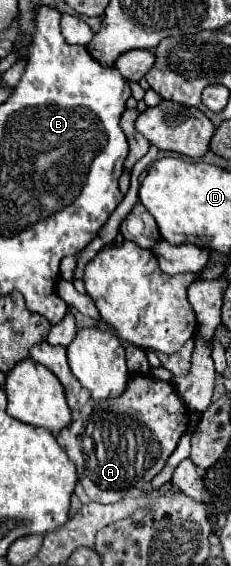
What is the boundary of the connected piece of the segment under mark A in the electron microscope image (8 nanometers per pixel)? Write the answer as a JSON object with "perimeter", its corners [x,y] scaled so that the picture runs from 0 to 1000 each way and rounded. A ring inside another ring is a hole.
{"perimeter":[[[186,602],[134,613],[134,631],[221,652],[281,684],[307,744],[255,761],[247,779],[273,793],[290,793],[290,804],[333,822],[342,850],[385,882],[420,889],[506,889],[576,864],[628,864],[636,853],[706,829],[723,807],[758,797],[818,751],[818,726],[775,705],[749,677],[567,663],[550,691],[515,705],[411,712],[411,705],[394,705],[394,698],[325,677],[290,645],[281,613],[229,613]],[[515,786],[532,786],[532,793],[515,793]]]}

